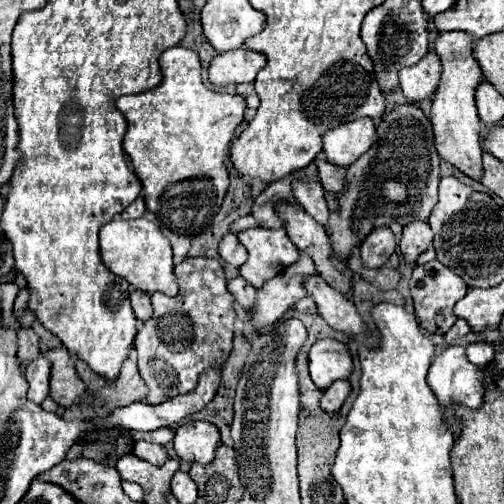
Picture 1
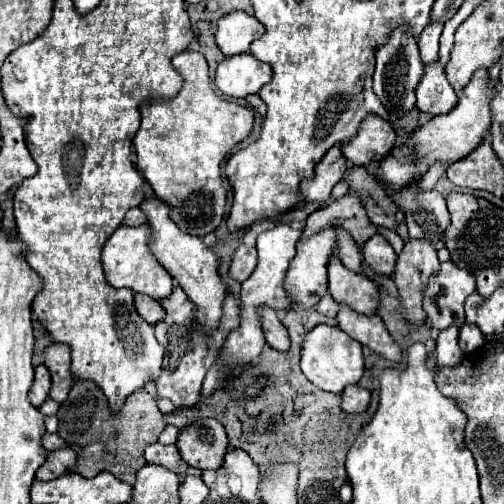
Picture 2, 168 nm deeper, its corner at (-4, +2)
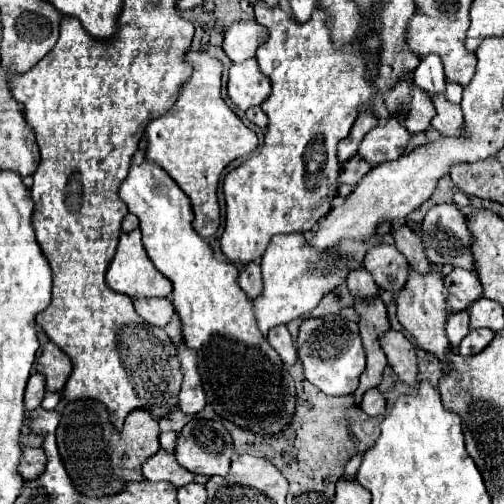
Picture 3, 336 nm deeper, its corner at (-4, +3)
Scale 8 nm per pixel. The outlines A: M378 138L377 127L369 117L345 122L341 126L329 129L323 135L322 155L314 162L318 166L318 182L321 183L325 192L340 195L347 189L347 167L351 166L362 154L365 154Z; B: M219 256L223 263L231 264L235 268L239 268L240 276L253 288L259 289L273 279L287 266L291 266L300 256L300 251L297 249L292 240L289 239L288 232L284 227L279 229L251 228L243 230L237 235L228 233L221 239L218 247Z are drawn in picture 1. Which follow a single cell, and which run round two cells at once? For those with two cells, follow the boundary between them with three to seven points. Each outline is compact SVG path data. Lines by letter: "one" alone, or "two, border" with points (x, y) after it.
A: two, border (322, 155), (332, 163), (346, 168)
B: two, border (236, 235), (236, 238), (247, 253), (247, 259), (238, 267)

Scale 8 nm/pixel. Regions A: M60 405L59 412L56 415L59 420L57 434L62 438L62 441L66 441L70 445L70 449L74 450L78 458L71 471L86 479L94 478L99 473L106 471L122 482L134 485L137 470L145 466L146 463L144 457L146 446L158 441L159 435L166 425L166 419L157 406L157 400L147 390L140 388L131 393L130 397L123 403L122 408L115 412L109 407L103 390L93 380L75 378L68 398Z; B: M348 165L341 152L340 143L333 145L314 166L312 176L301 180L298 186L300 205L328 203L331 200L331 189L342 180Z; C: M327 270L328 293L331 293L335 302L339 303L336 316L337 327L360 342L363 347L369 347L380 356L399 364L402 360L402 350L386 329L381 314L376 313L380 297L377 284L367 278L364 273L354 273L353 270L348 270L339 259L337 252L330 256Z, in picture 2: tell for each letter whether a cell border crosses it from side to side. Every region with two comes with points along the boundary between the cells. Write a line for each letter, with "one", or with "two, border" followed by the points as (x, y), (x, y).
A: one
B: one
C: two, border (339, 303), (346, 303), (360, 313), (375, 313)

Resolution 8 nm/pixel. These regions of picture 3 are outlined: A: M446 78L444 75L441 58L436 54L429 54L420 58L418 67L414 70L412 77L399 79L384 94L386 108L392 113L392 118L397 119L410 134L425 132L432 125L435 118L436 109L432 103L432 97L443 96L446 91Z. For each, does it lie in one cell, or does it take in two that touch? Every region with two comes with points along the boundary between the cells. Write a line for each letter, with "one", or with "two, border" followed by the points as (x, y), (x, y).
A: two, border (412, 77), (412, 80), (431, 98)

